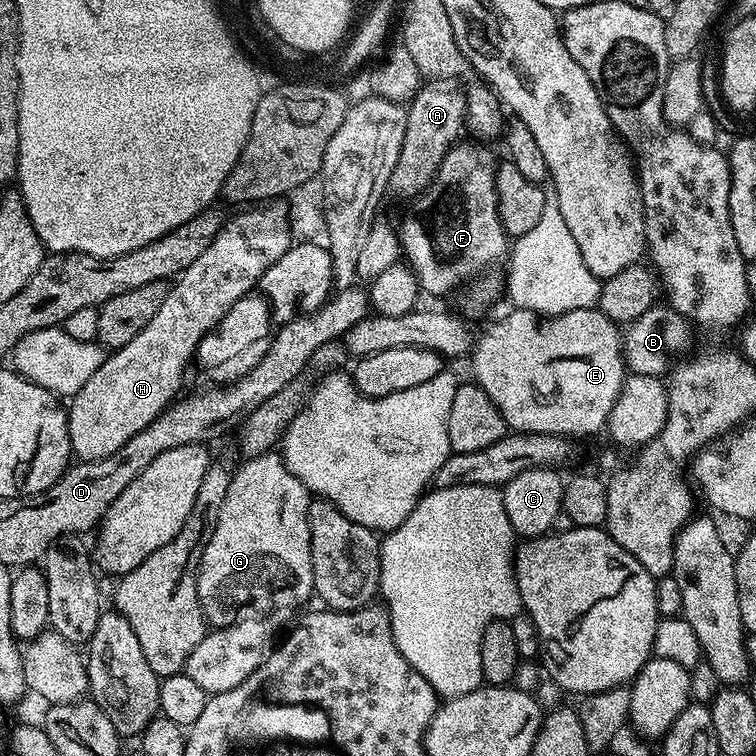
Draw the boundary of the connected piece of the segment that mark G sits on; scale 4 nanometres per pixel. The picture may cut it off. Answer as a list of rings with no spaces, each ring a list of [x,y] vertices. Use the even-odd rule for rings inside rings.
[[[273,450],[264,452],[260,456],[254,456],[243,461],[241,468],[237,467],[232,473],[232,481],[226,494],[226,502],[222,502],[222,510],[218,514],[218,526],[214,534],[210,534],[210,542],[206,542],[206,550],[202,550],[202,562],[196,575],[198,582],[198,602],[202,606],[202,614],[205,621],[213,629],[225,628],[236,623],[240,612],[247,604],[273,604],[276,608],[296,608],[304,604],[308,599],[313,599],[314,589],[312,587],[312,535],[310,534],[310,522],[308,521],[308,506],[310,493],[308,487],[301,480],[294,478],[290,470],[284,464],[281,453]]]

